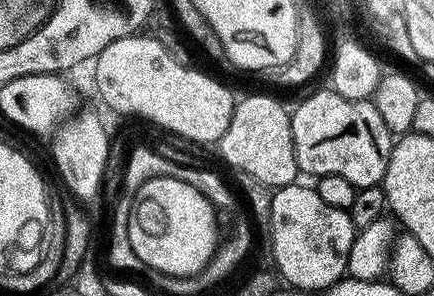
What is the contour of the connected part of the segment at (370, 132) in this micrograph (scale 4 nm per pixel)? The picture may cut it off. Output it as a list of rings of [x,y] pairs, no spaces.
[[[333,89],[310,95],[290,117],[290,136],[303,176],[344,177],[355,189],[381,184],[390,160],[392,136],[370,99],[345,99]]]

